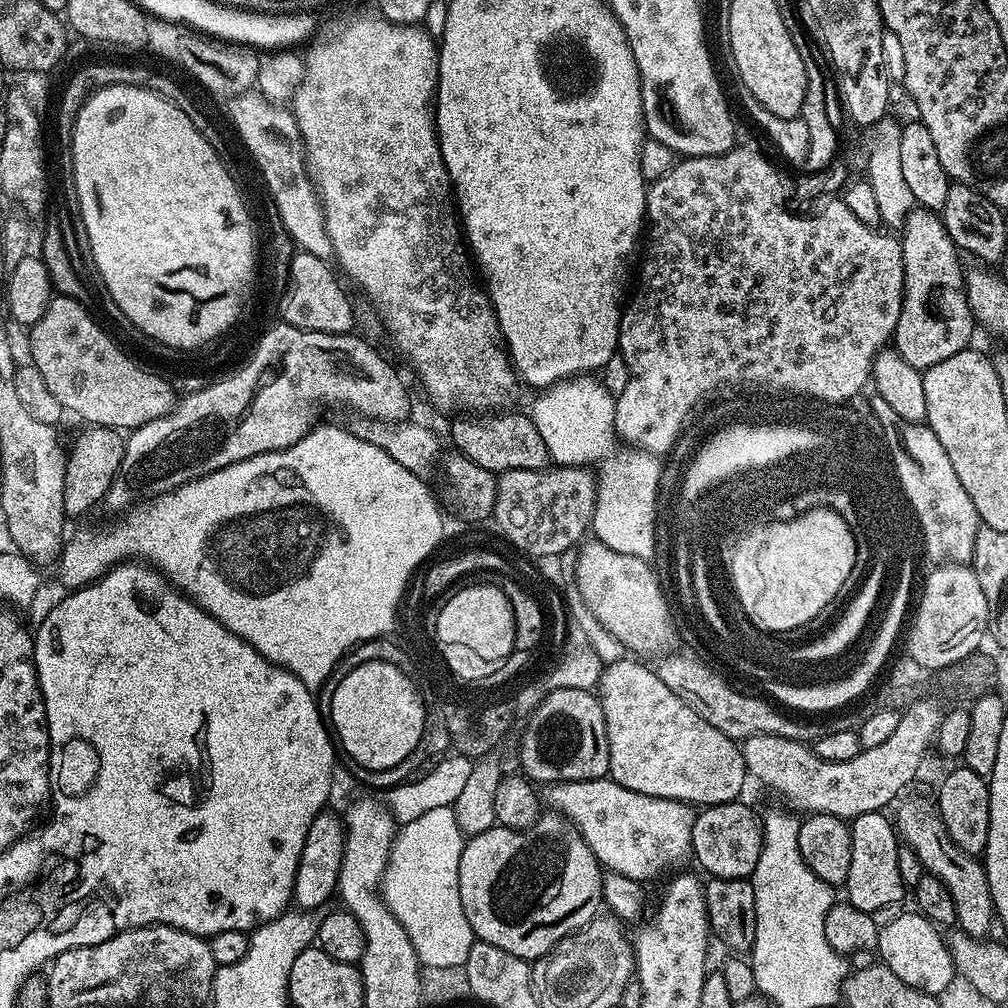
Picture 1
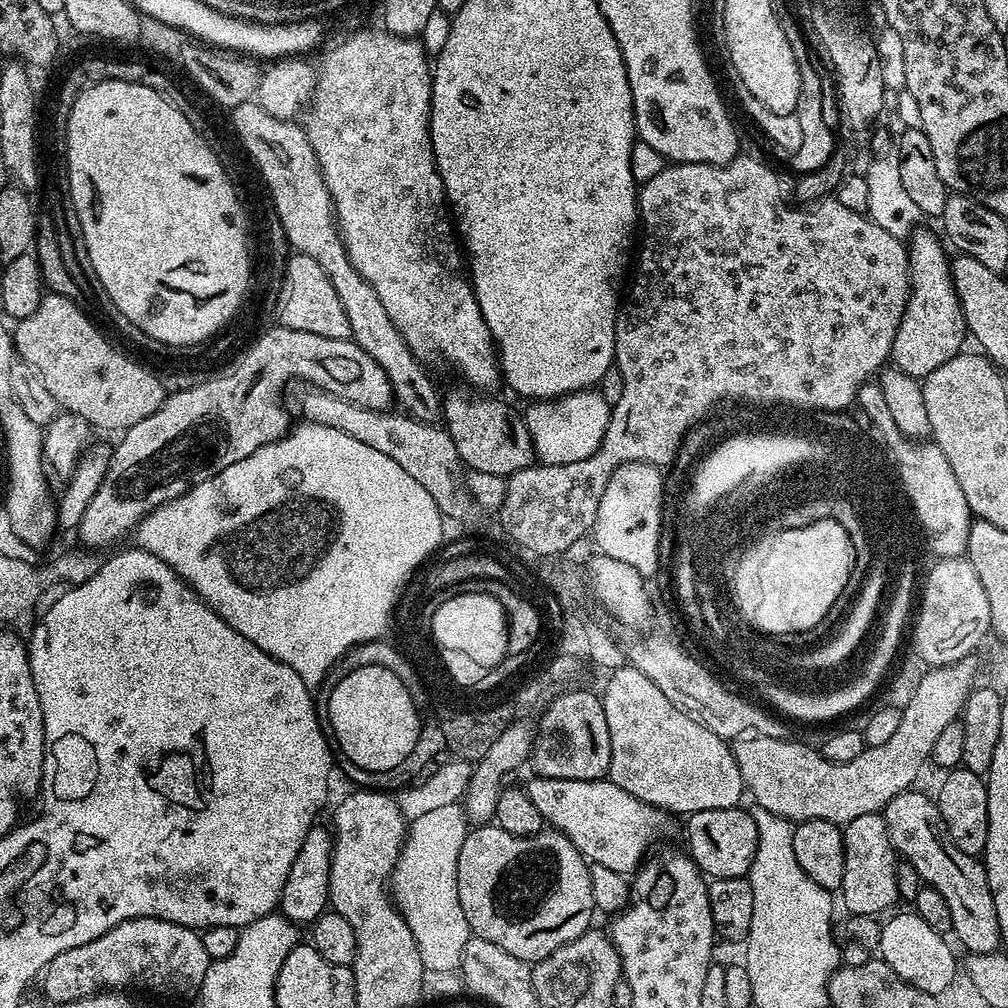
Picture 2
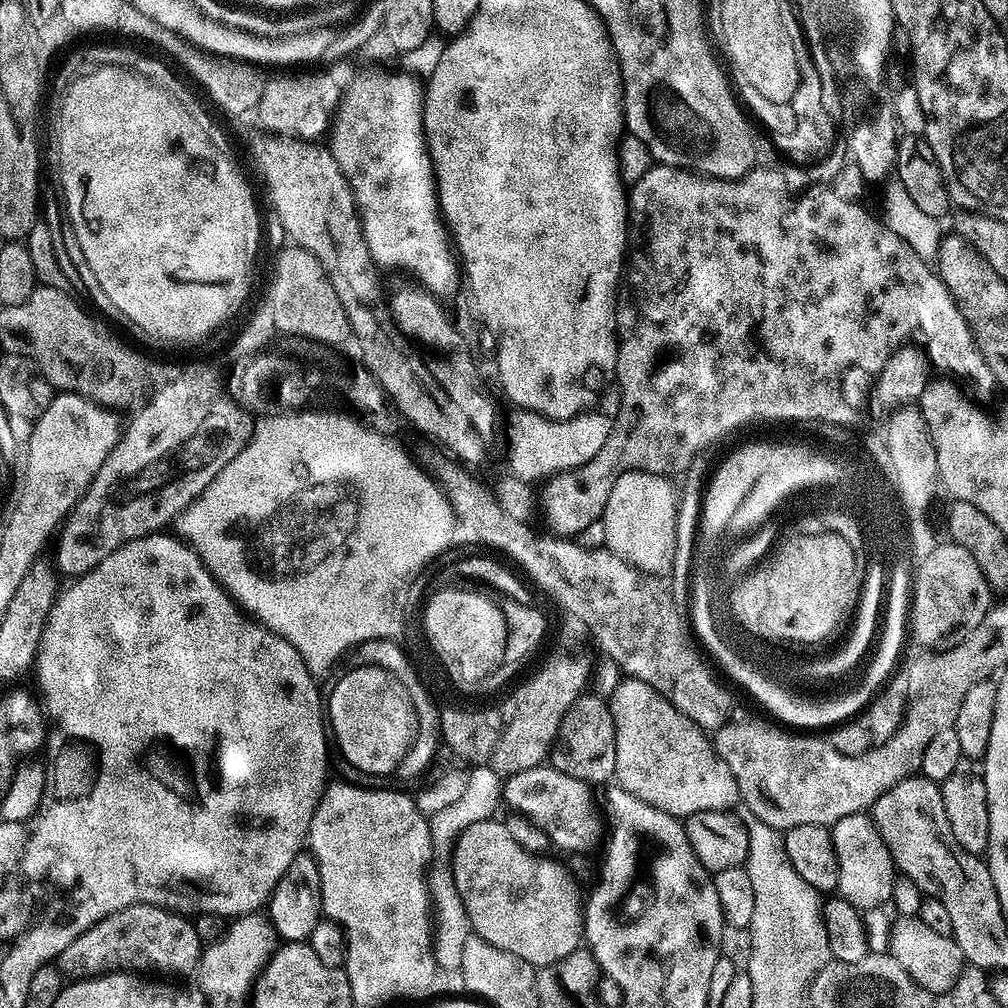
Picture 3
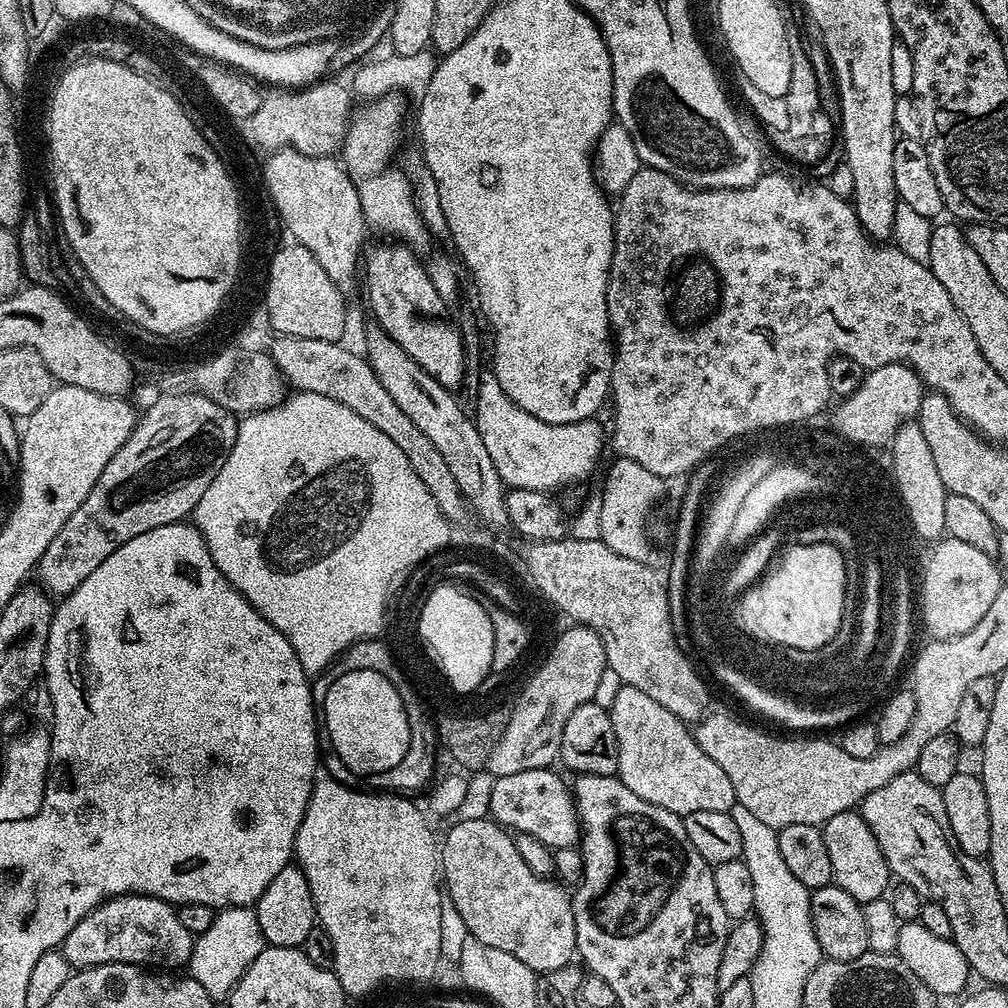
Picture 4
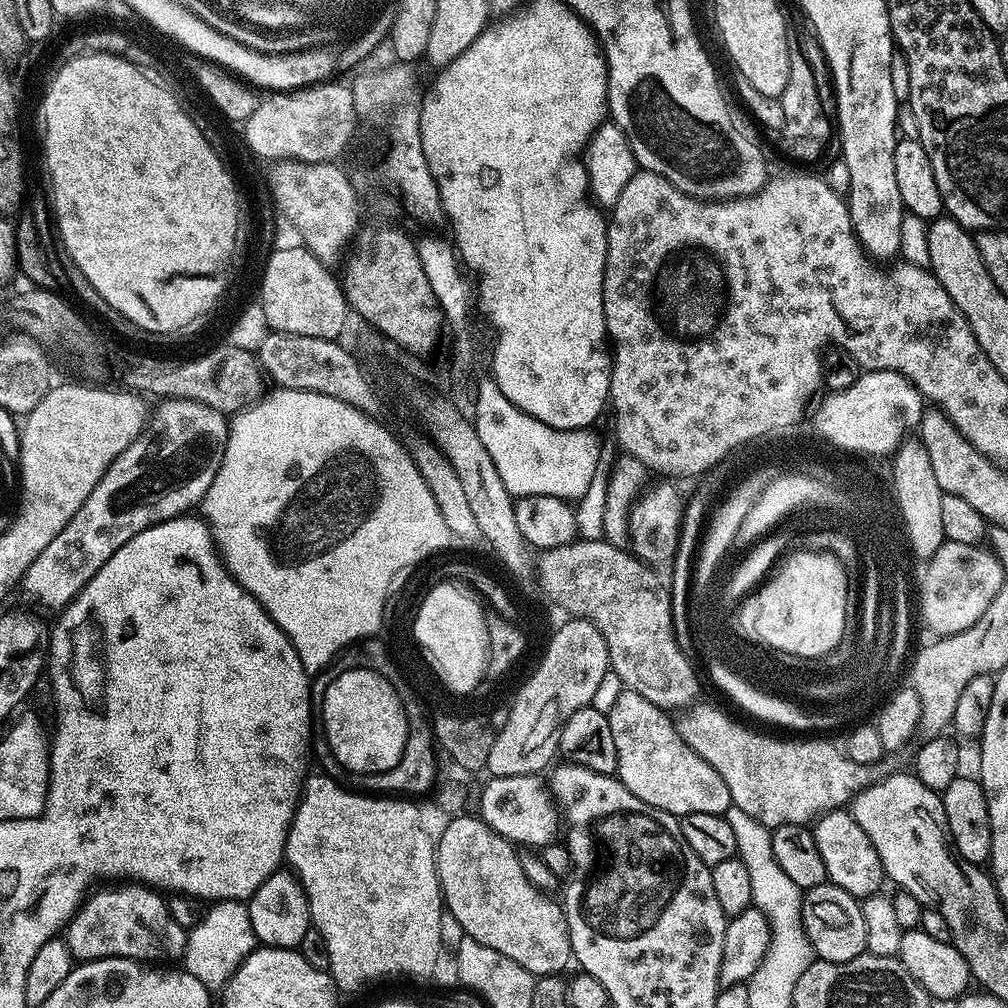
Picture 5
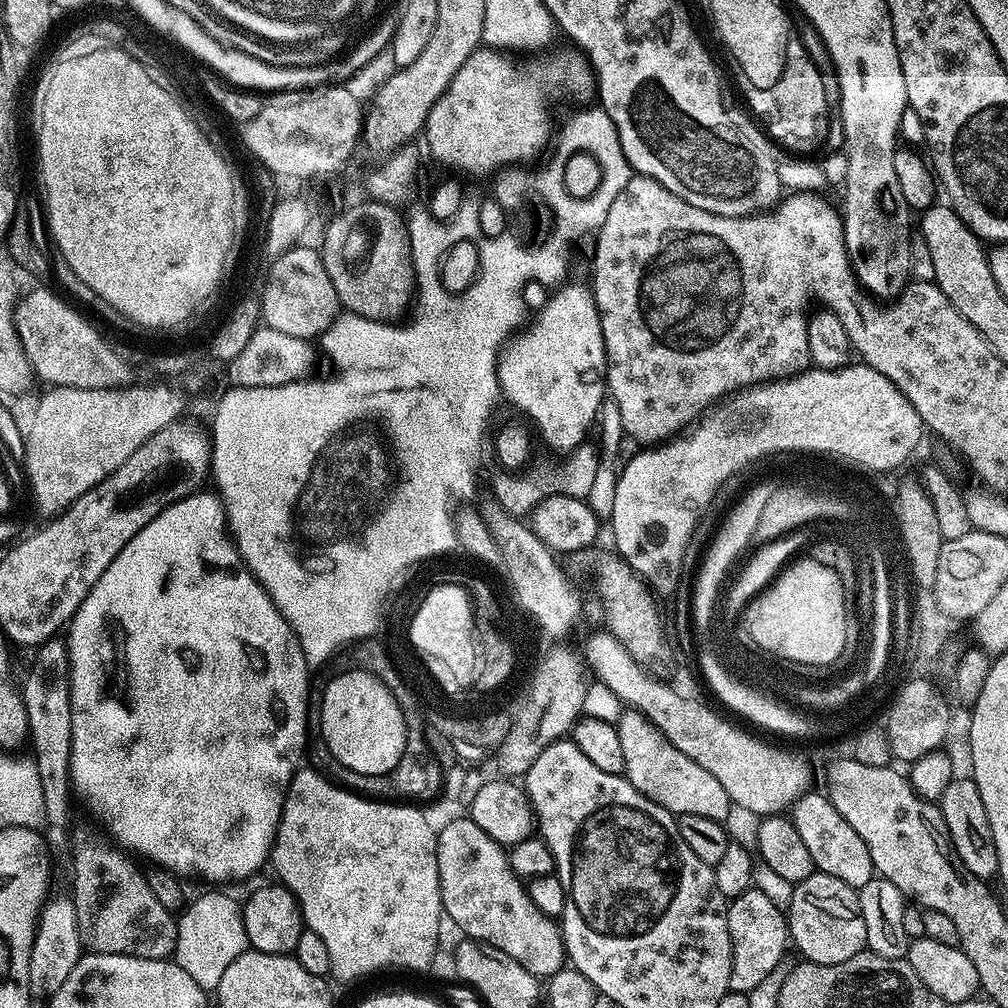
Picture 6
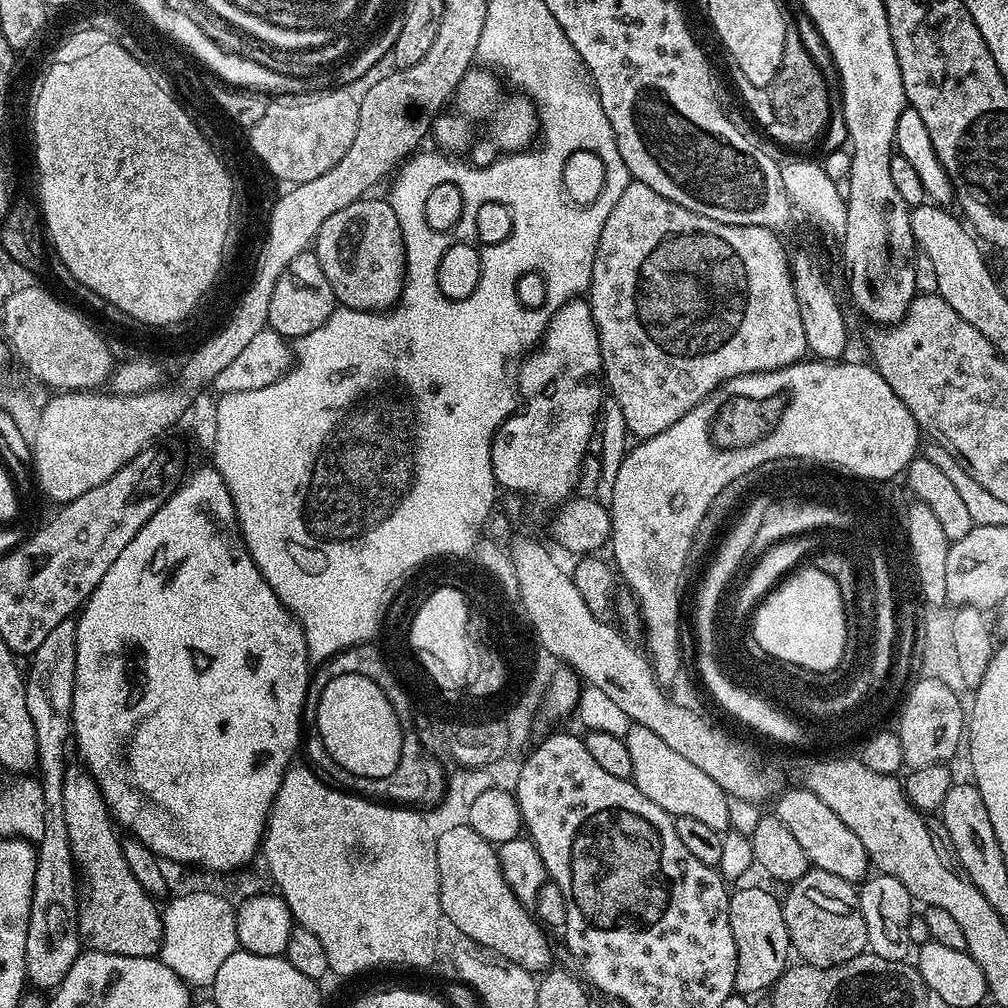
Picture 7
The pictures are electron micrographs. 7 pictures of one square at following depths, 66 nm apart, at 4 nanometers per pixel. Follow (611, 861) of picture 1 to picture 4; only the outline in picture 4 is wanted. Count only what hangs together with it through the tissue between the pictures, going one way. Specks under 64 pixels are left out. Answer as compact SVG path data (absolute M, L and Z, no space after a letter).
M546 767L538 770L522 770L522 774L506 774L495 777L492 782L488 811L491 819L495 820L497 824L513 833L525 832L530 834L534 838L538 838L538 842L542 842L550 850L571 849L582 835L580 818L576 814L576 801L569 785L563 784L559 774L552 771L551 767Z

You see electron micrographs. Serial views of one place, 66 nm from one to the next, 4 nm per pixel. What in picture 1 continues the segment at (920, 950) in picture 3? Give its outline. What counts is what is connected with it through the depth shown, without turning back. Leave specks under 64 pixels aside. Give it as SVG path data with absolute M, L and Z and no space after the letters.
M911 911L894 917L885 928L883 925L879 929L875 943L879 959L887 968L894 970L894 974L898 974L898 978L902 978L906 986L939 994L950 985L952 977L956 975L952 955L942 934L940 936L941 931L937 925L920 915L919 911Z

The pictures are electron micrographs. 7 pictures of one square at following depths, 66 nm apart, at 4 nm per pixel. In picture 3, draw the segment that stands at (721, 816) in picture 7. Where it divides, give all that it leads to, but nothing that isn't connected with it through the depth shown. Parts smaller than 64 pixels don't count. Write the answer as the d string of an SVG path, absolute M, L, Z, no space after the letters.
M624 678L612 691L610 707L616 731L614 780L619 787L634 794L634 798L677 818L686 818L699 812L727 812L741 803L738 782L734 782L734 774L730 774L730 766L726 766L726 762L722 762L716 753L715 743L709 733L686 718L686 714L679 712L672 701L660 696L646 682Z

